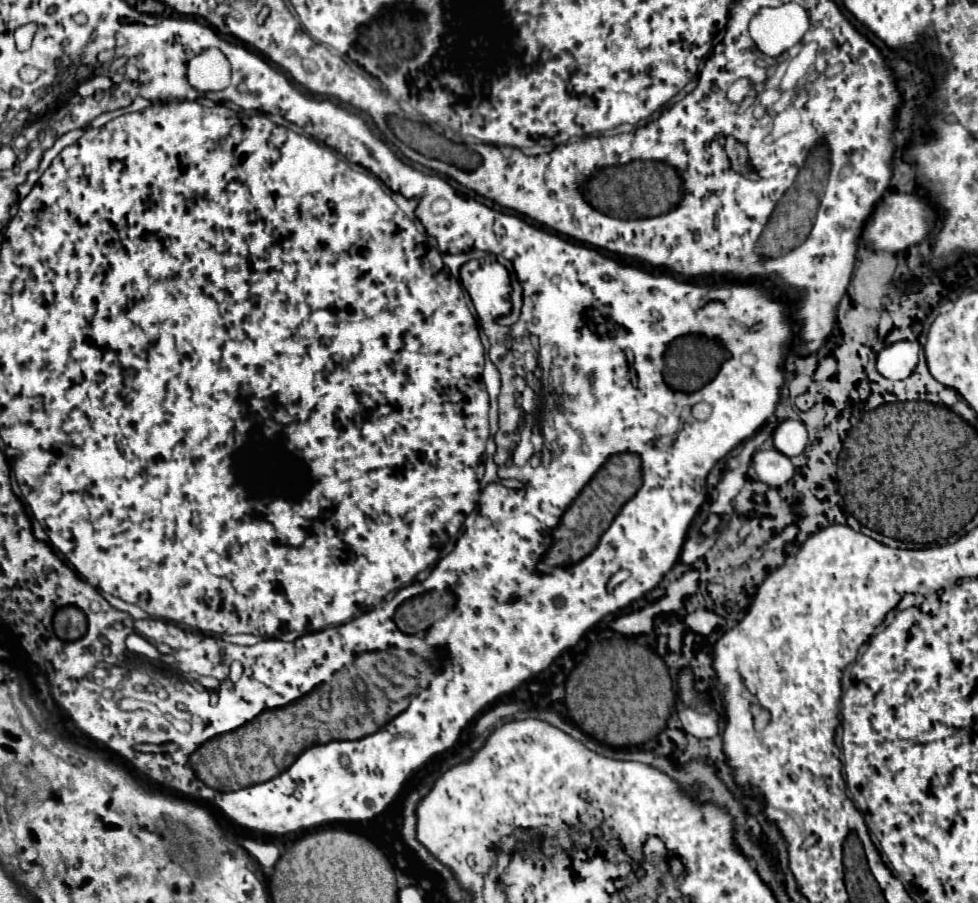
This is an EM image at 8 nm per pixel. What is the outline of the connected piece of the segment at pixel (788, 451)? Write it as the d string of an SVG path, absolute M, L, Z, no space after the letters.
M783 420L773 432L773 444L781 454L789 458L803 454L809 444L805 424L801 420Z

